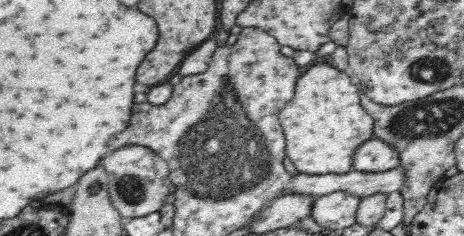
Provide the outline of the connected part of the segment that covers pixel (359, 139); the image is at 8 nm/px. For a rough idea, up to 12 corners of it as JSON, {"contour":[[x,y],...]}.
{"contour":[[309,65],[279,111],[299,173],[342,175],[374,137],[349,72]]}

